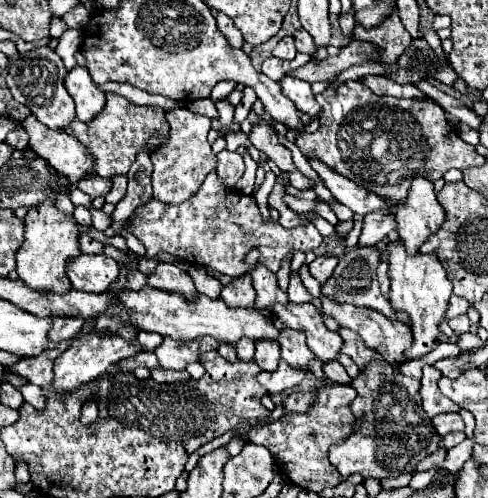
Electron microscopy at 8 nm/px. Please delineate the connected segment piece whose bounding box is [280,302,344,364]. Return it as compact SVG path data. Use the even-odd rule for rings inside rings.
M290 302L286 306L286 314L280 316L280 322L284 326L296 328L296 330L304 330L308 348L314 352L314 356L322 364L328 364L332 360L336 360L338 352L344 346L344 340L340 338L340 334L338 332L330 332L324 326L322 316L318 314L314 304L310 304L310 302L306 302L302 306Z

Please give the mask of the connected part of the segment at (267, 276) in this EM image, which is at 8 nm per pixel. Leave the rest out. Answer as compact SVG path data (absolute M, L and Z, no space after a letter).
M258 266L256 270L250 272L250 276L254 280L254 290L256 290L254 308L274 312L274 304L282 304L282 306L288 304L288 294L278 288L276 276L270 270L266 270L264 266Z

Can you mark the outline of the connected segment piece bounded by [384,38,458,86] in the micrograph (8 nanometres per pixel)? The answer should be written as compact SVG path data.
M424 38L412 40L410 48L398 58L398 68L394 72L384 74L386 78L394 78L398 84L416 84L428 78L434 78L446 86L454 86L458 74L450 66L448 60L438 58Z

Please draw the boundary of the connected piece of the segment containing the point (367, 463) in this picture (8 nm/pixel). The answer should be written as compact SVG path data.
M372 360L352 380L352 386L358 392L350 404L356 418L356 428L348 438L336 442L328 450L330 464L338 470L340 480L346 480L350 474L376 480L396 478L412 472L418 462L436 452L440 436L428 414L422 410L422 398L418 394L420 380L396 372L386 362Z

